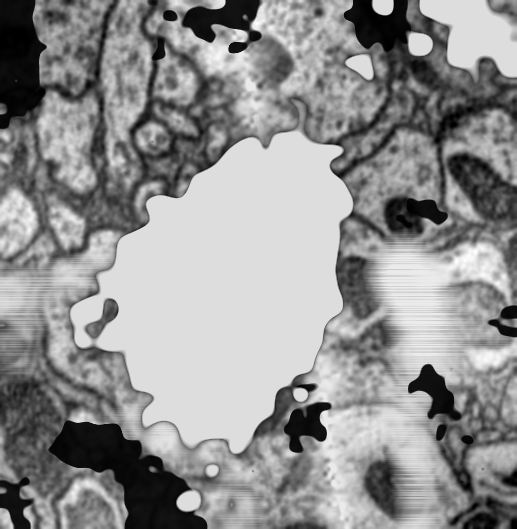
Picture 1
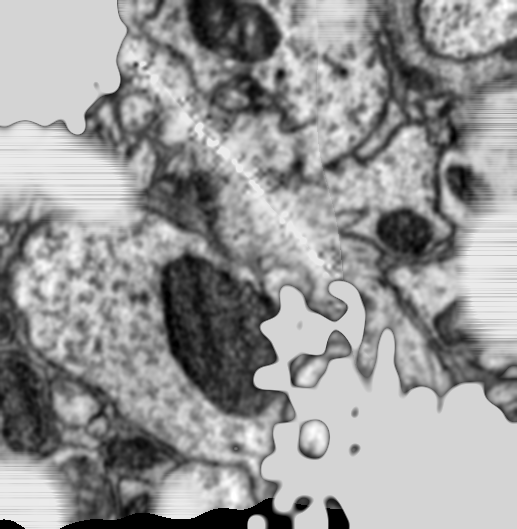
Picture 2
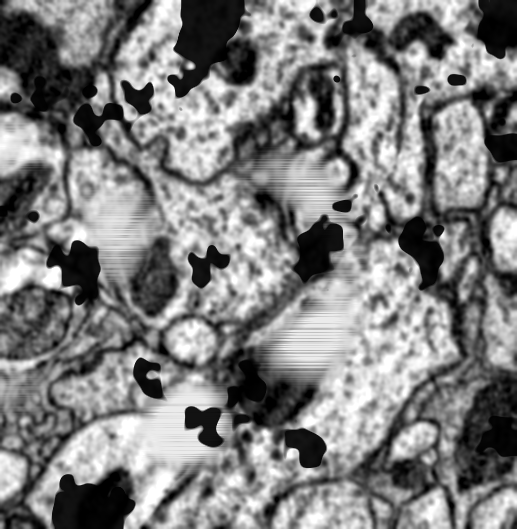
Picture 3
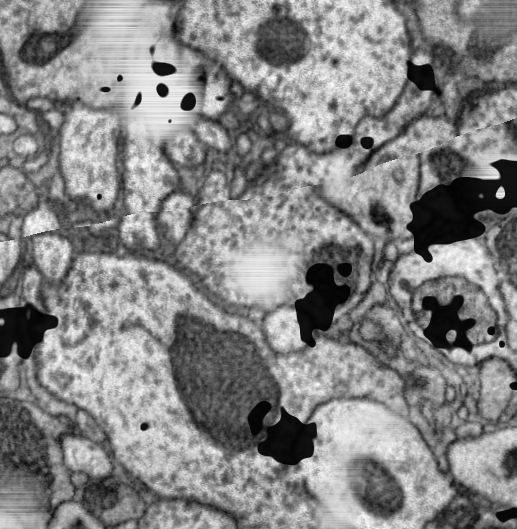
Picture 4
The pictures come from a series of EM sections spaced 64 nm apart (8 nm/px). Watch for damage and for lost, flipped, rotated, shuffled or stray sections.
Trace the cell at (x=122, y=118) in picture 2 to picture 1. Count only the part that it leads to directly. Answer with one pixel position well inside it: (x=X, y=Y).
(x=152, y=137)

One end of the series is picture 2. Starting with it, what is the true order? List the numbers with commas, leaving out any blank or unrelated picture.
2, 1, 4, 3

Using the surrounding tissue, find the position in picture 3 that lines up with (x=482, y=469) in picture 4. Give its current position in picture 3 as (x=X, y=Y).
(x=3, y=479)

